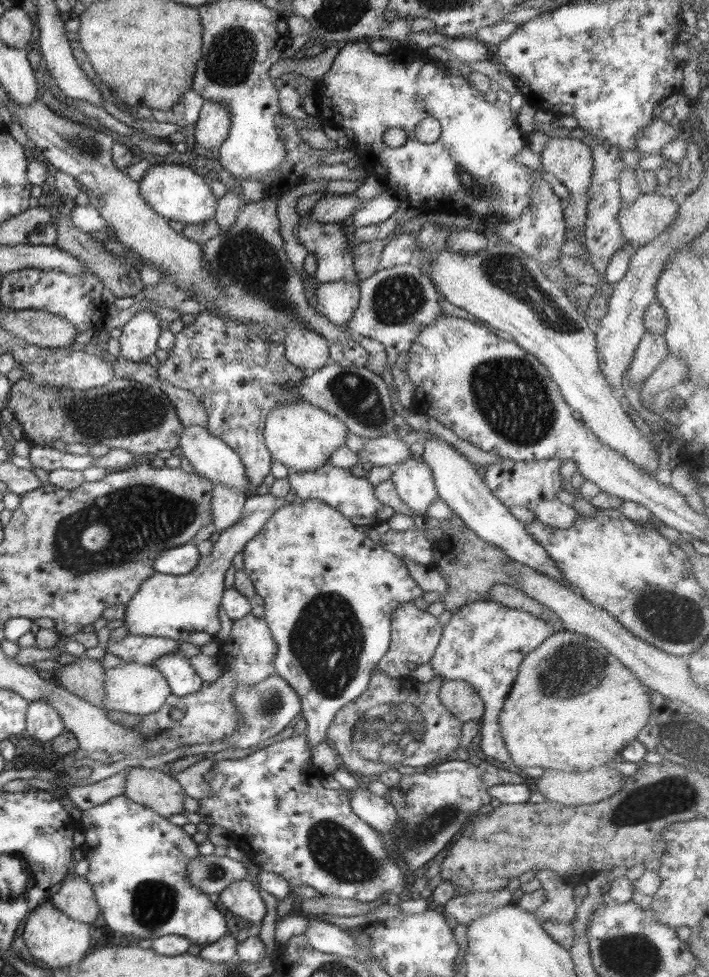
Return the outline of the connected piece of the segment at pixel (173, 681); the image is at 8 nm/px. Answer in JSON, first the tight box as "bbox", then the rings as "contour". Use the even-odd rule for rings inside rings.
{"bbox":[151,653,203,696],"contour":[[[181,653],[162,656],[151,666],[162,673],[176,696],[186,696],[198,692],[203,683],[194,668],[188,663],[188,658]]]}

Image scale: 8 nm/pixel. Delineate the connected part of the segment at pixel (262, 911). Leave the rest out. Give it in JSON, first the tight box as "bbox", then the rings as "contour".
{"bbox":[219,878,266,925],"contour":[[[249,878],[231,882],[219,892],[219,902],[237,915],[246,925],[261,924],[266,916],[266,905],[258,888]]]}

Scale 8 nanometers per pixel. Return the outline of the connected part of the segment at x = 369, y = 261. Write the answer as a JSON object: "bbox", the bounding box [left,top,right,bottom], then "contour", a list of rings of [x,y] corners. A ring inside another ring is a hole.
{"bbox":[352,233,392,282],"contour":[[[391,233],[382,240],[364,242],[352,248],[353,265],[361,282],[366,281],[368,277],[374,276],[379,271],[381,254],[392,237]]]}

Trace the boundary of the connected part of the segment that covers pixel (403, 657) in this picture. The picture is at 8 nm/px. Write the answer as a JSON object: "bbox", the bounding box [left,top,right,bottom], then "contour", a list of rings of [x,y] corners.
{"bbox":[375,601,443,678],"contour":[[[413,601],[400,604],[392,612],[390,648],[378,662],[375,672],[383,672],[392,678],[407,678],[411,672],[410,664],[416,664],[417,667],[431,663],[442,635],[443,627],[439,624],[438,618],[418,610]]]}

